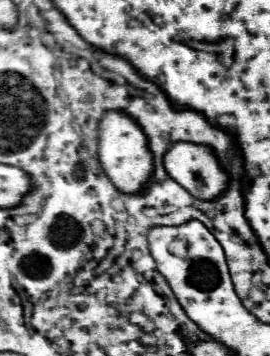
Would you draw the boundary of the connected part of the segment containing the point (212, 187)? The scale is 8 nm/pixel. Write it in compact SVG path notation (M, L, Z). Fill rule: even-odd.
M174 143L164 157L166 173L196 199L216 199L228 183L208 147L194 143Z

